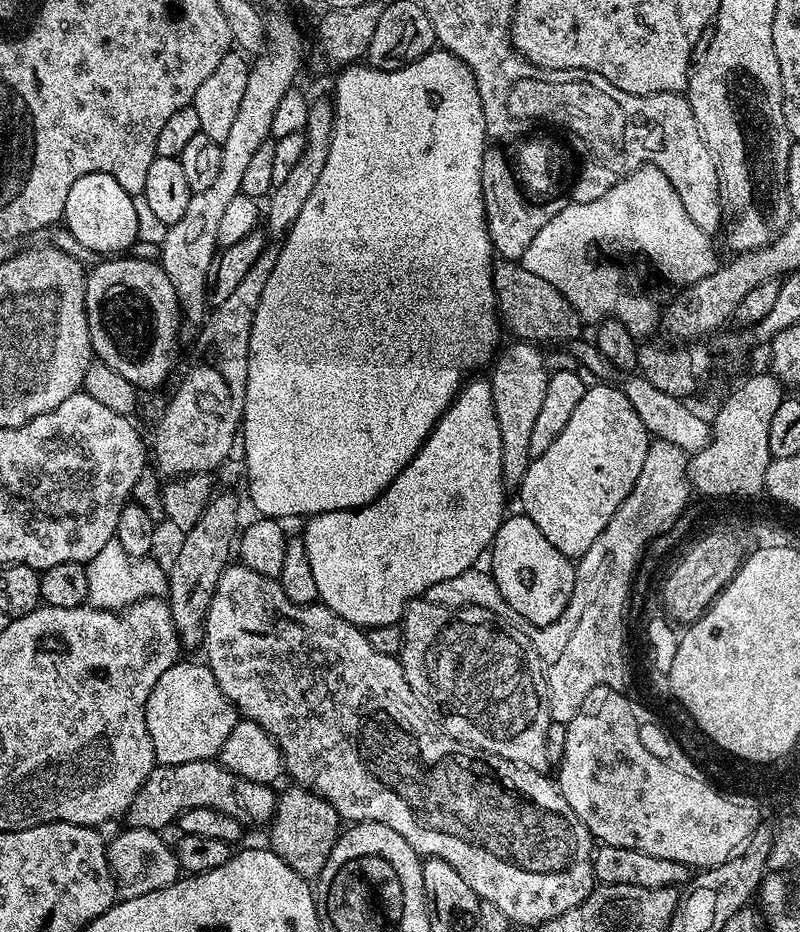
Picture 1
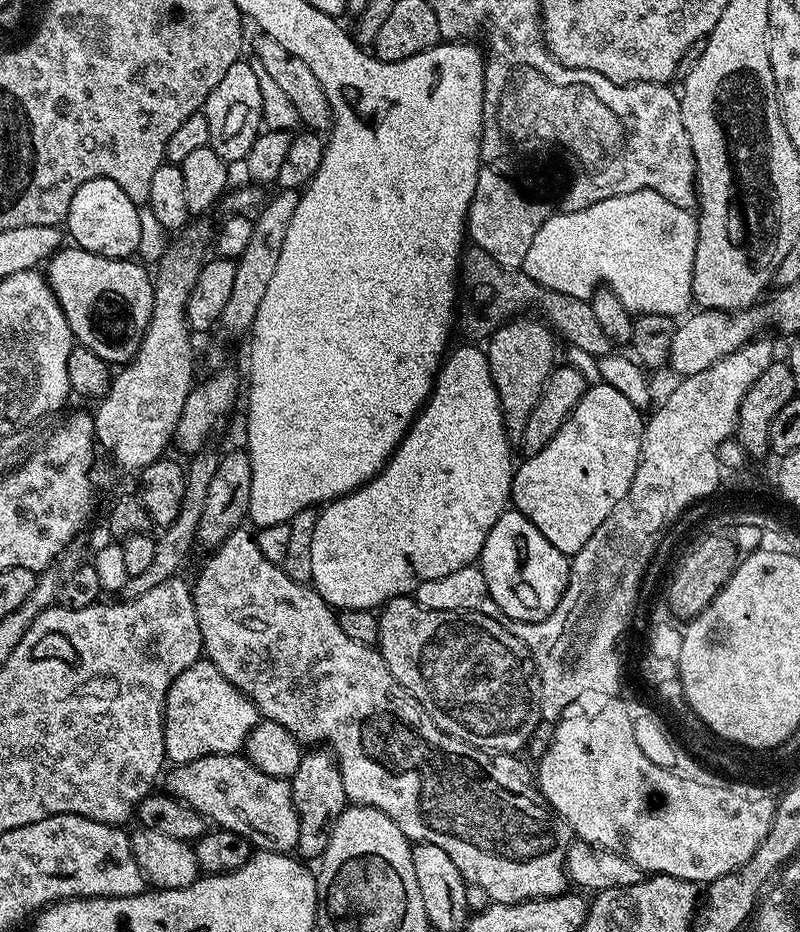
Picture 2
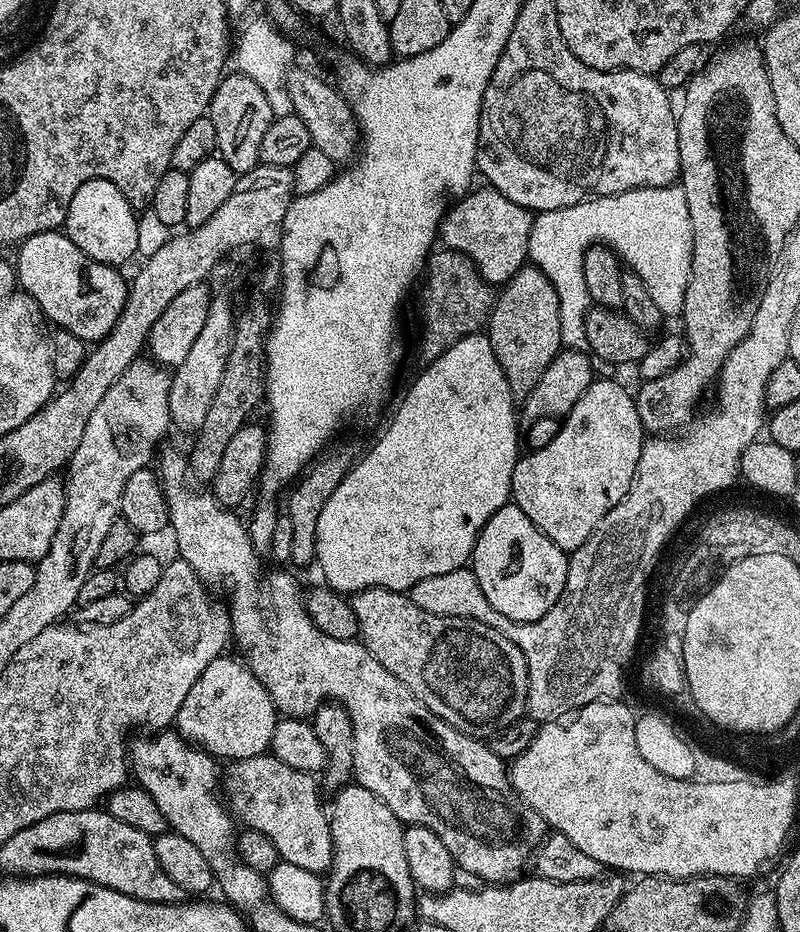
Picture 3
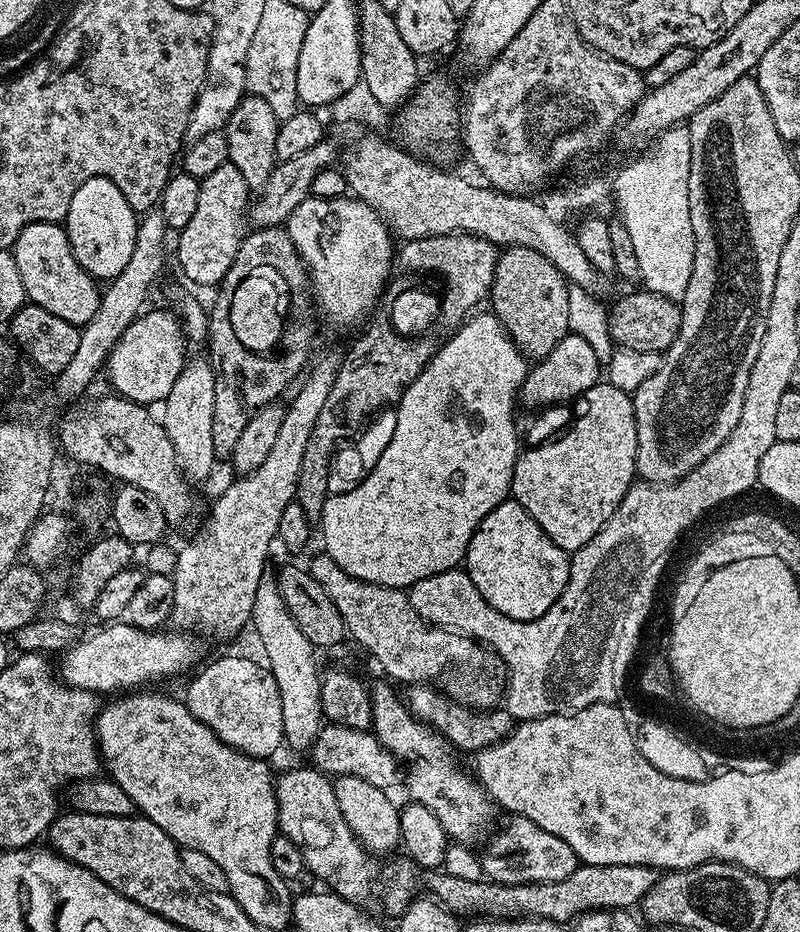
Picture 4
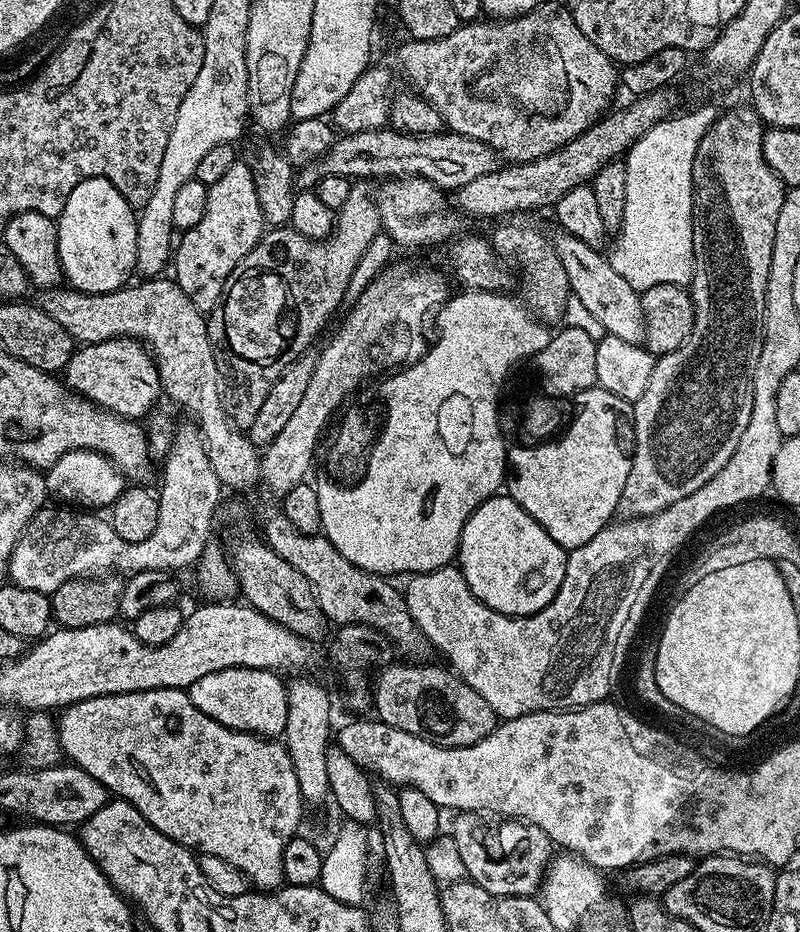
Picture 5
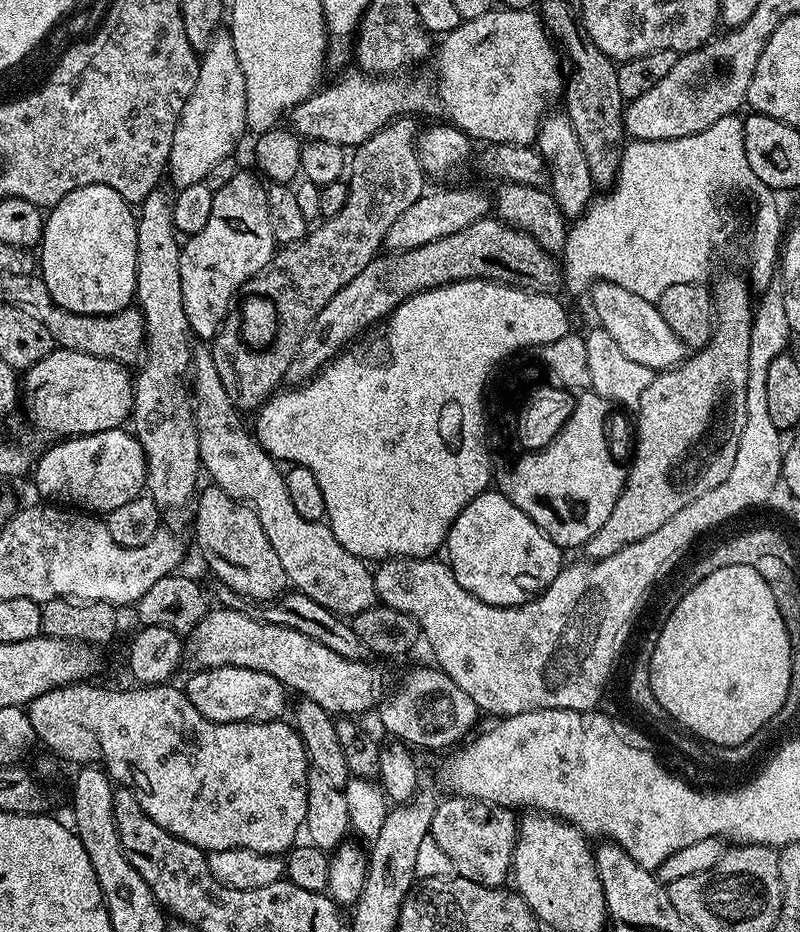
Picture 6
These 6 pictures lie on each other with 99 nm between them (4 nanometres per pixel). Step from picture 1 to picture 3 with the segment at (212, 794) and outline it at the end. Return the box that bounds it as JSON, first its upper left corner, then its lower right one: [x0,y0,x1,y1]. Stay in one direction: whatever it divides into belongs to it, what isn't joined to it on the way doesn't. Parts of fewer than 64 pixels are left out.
[222,754,332,874]

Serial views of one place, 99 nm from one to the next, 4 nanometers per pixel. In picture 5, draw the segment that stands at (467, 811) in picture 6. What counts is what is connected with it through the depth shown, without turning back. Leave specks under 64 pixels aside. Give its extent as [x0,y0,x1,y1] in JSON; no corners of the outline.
[450,812,554,896]

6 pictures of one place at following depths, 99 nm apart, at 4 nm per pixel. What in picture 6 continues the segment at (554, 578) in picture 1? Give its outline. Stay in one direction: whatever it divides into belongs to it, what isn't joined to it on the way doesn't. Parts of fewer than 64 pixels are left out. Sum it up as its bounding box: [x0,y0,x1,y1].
[446,490,565,608]

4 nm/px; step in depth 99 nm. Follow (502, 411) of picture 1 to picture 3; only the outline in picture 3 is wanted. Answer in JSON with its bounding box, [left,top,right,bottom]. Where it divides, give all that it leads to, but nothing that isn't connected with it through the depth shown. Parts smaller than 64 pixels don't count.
[486,266,565,400]

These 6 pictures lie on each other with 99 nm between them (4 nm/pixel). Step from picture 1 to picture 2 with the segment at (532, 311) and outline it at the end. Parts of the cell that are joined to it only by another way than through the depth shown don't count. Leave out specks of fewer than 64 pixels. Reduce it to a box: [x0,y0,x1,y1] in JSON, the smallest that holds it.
[458,246,614,358]

